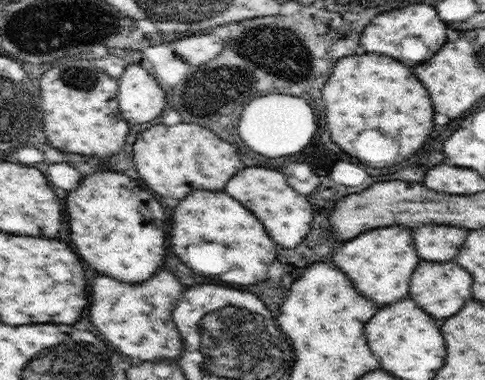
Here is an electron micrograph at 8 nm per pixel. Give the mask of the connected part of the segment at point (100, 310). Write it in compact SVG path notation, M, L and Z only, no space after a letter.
M159 268L153 278L141 284L123 284L115 278L105 278L105 274L97 274L91 286L89 318L107 342L135 360L133 364L145 360L177 358L183 350L183 342L173 324L171 312L177 300L181 300L183 290L185 286L163 268Z

